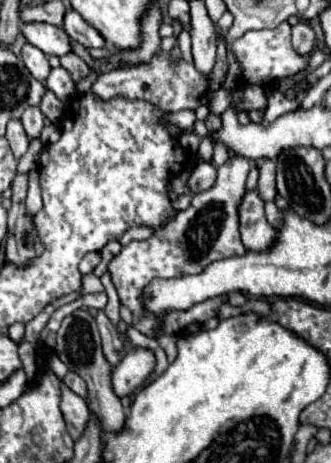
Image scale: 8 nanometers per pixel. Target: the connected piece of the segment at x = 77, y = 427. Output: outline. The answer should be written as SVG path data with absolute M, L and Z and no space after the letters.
M62 383L60 409L62 409L70 437L80 439L80 435L86 431L86 425L90 421L90 411L88 411L88 405L84 403L84 399L74 395L72 391L68 391L68 387L64 387L64 383Z

